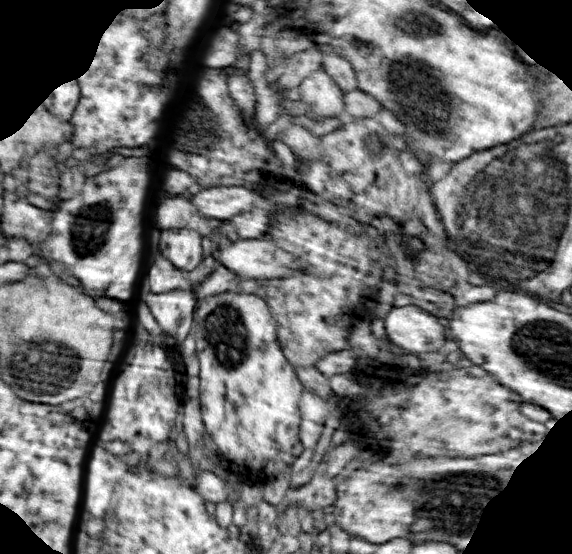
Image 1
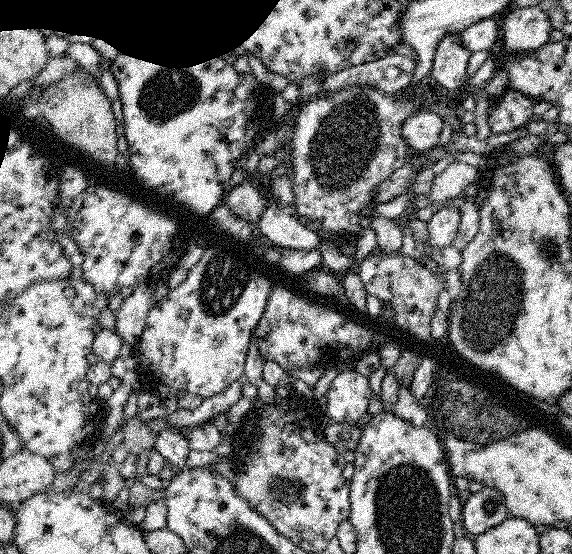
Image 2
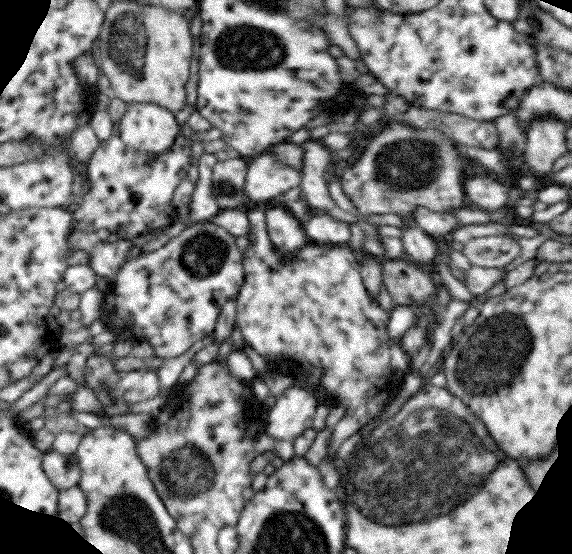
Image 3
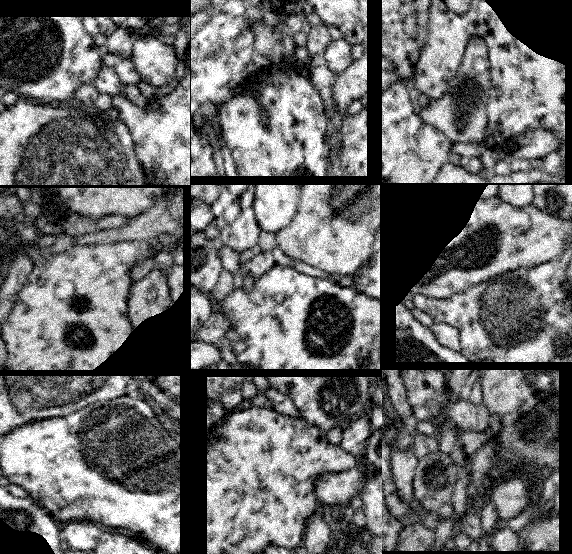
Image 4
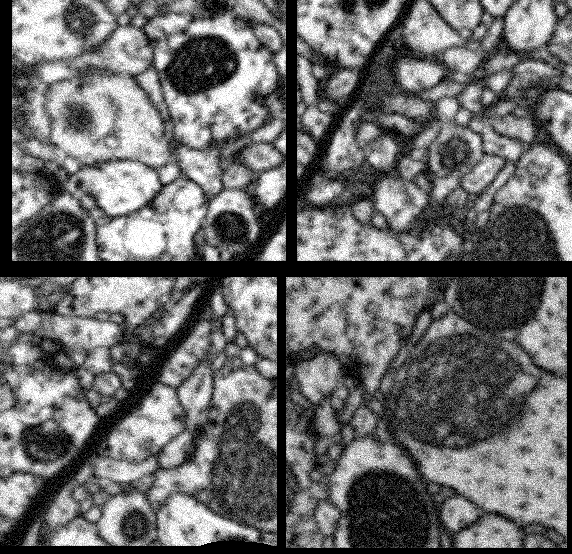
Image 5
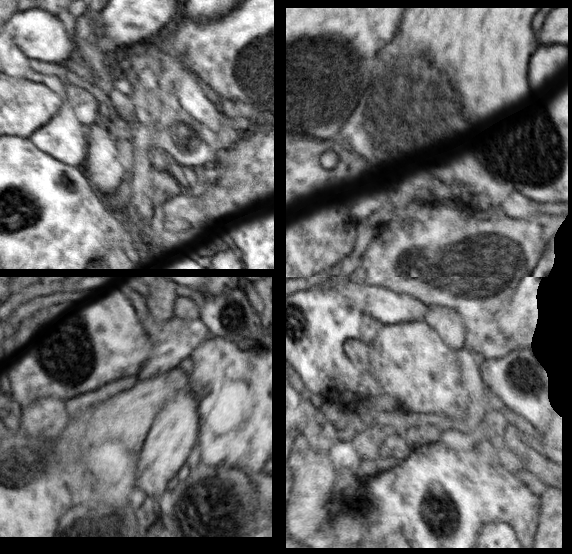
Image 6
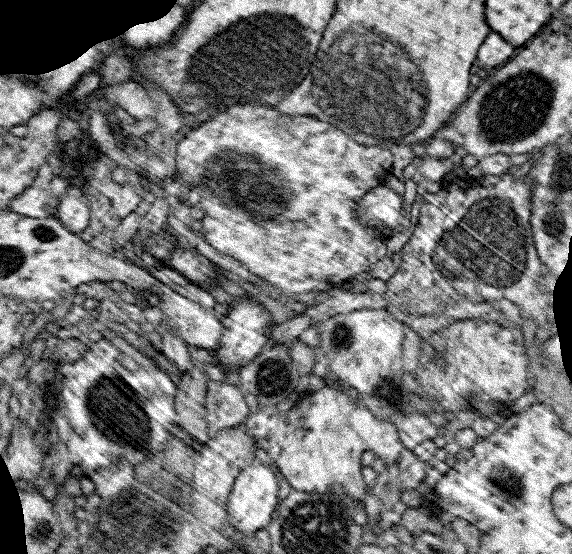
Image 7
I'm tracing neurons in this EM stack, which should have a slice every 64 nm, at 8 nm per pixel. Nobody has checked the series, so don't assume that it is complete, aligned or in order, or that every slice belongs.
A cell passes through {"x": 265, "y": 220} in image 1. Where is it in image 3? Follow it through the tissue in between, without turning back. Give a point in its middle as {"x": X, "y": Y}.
{"x": 326, "y": 230}

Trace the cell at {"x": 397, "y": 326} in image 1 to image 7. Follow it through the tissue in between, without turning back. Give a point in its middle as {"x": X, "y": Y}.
{"x": 381, "y": 206}

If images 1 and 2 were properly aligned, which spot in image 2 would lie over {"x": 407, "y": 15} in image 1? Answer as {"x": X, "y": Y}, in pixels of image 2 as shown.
{"x": 548, "y": 234}

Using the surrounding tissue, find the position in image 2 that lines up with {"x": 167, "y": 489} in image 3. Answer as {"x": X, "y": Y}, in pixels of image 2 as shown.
{"x": 271, "y": 514}

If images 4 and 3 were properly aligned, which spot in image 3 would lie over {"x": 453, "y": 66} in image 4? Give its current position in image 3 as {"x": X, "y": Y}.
{"x": 31, "y": 172}

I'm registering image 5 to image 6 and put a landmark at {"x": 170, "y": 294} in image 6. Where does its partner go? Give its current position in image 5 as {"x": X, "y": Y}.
{"x": 252, "y": 162}

